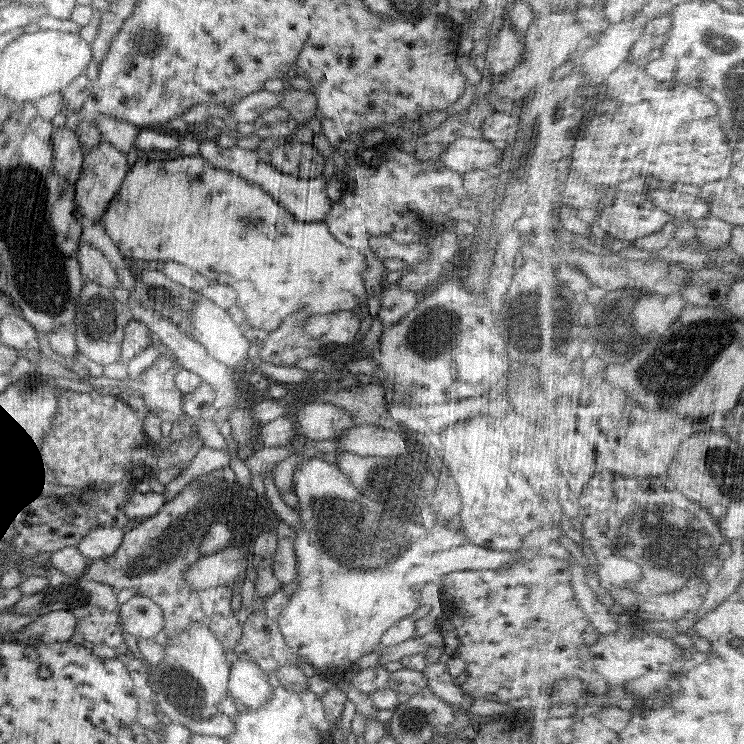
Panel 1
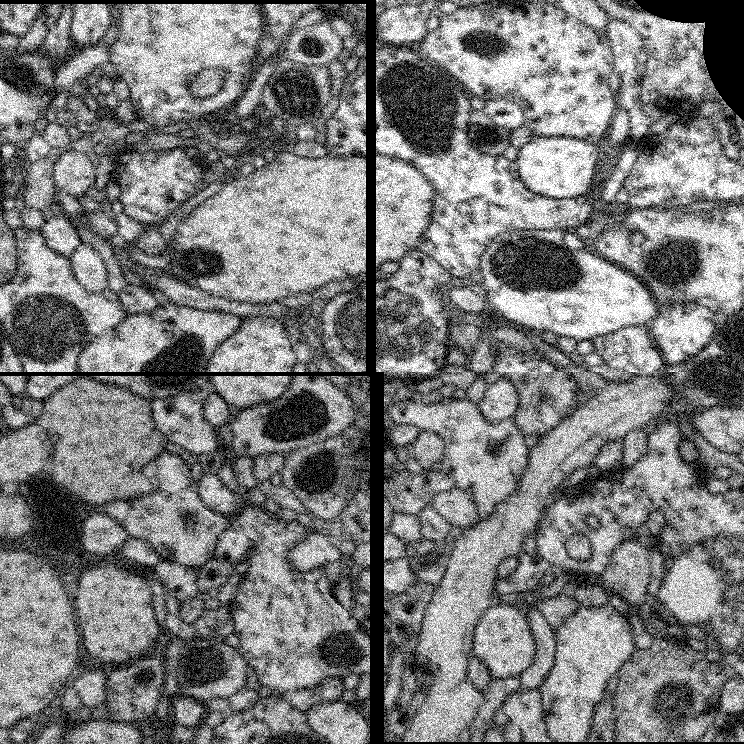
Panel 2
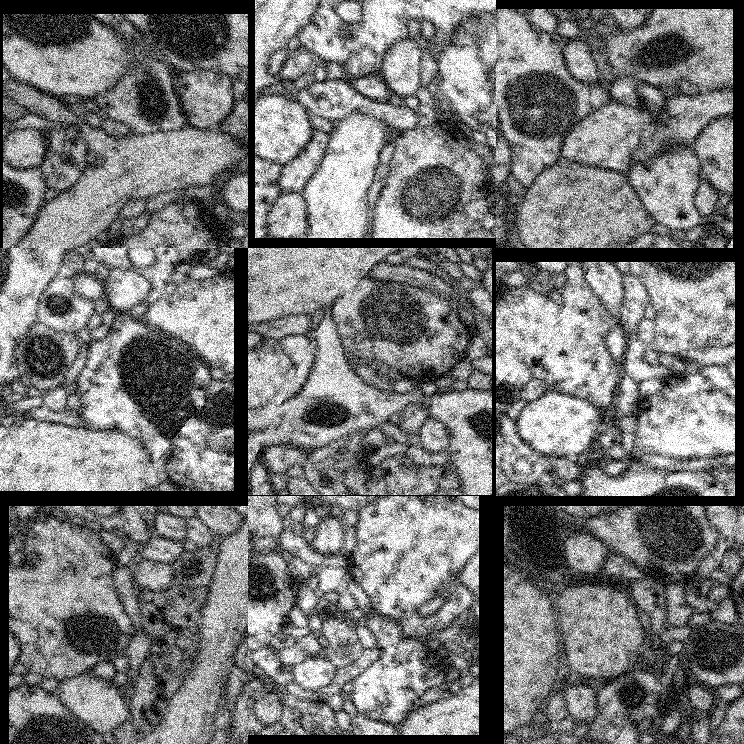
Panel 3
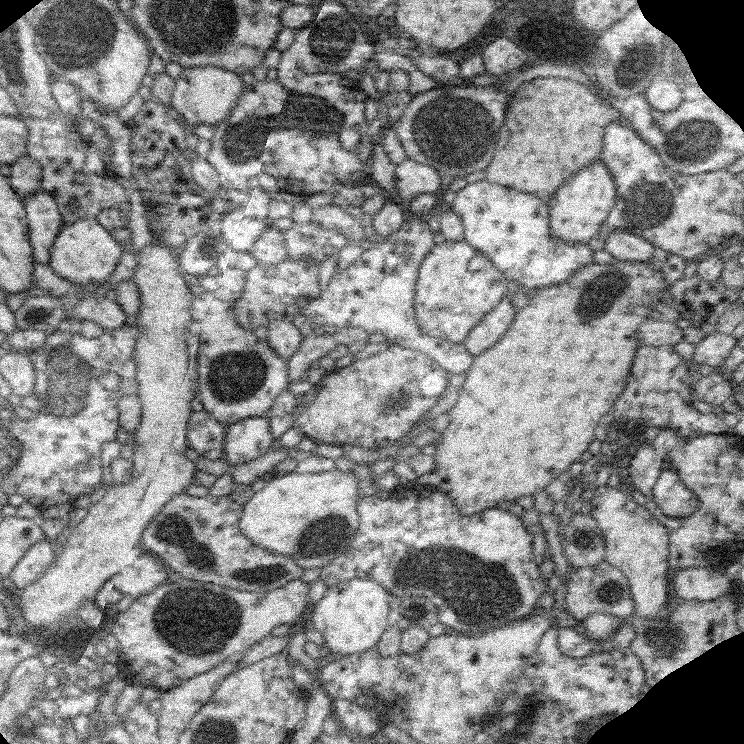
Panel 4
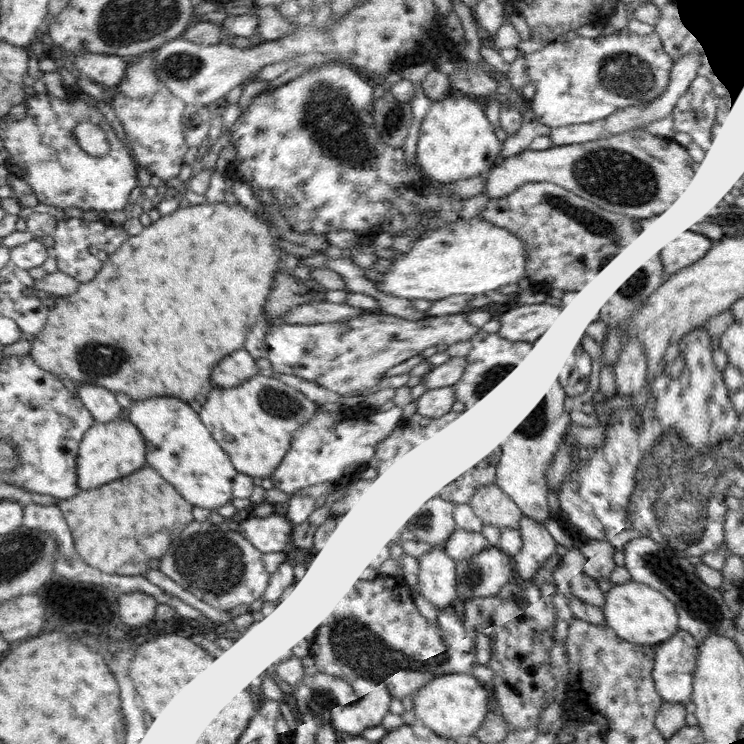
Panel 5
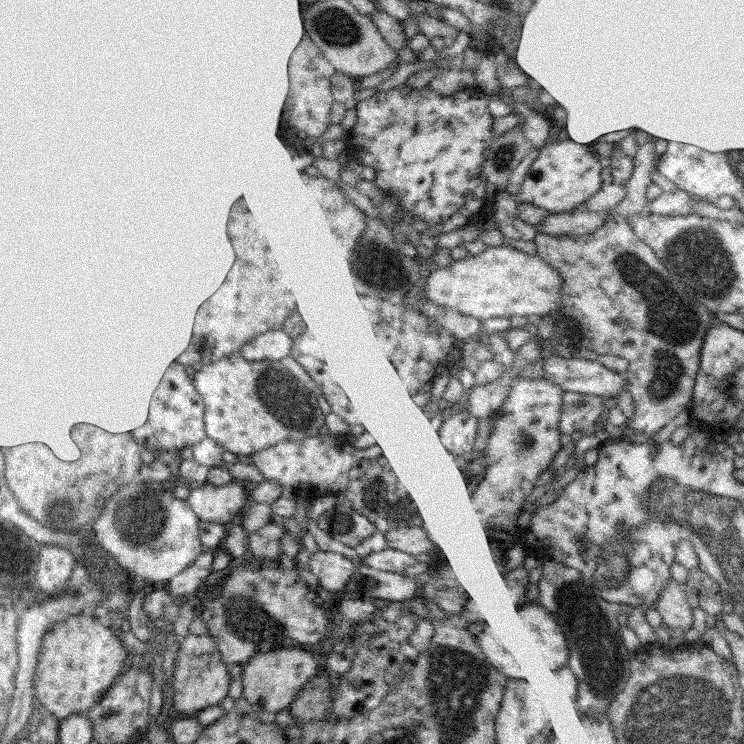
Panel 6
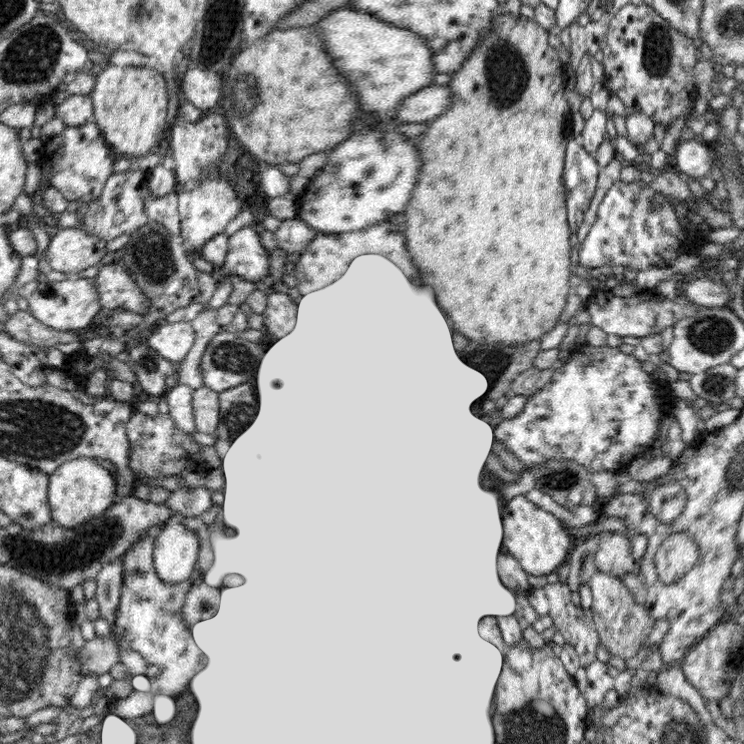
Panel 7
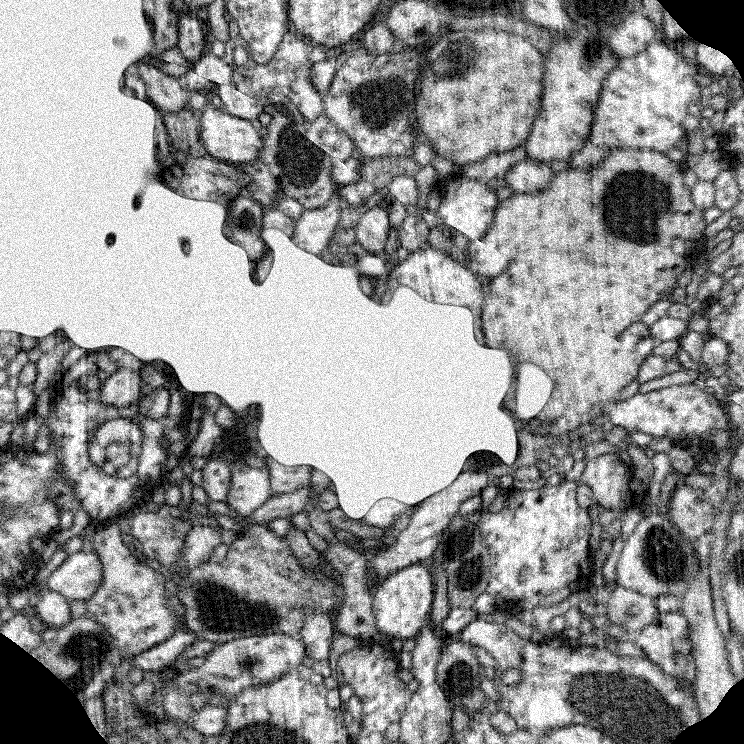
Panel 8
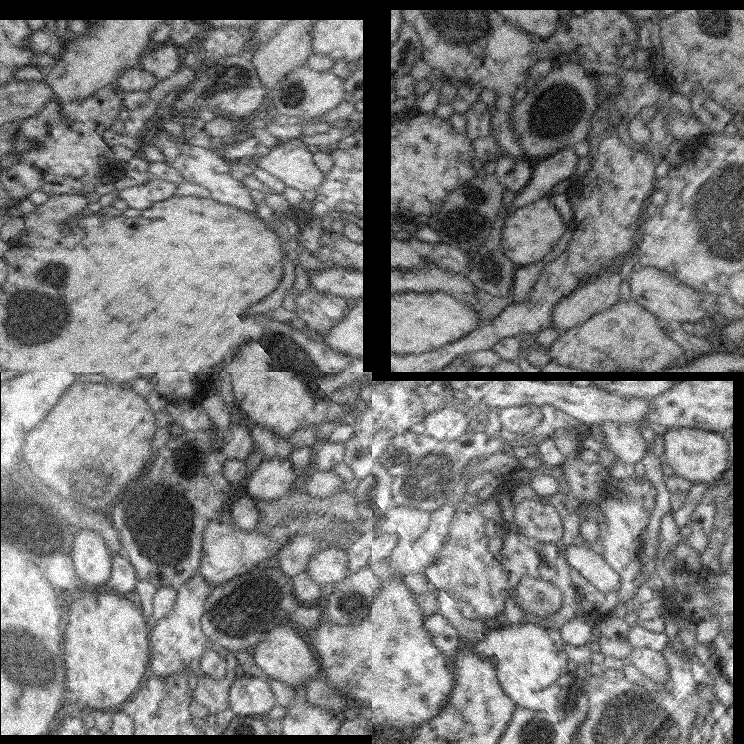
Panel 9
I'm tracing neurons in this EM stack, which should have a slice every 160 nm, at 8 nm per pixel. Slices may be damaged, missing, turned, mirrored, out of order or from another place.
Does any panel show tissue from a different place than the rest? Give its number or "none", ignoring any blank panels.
1

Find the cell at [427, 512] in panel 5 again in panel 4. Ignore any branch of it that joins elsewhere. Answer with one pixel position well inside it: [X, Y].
[269, 248]

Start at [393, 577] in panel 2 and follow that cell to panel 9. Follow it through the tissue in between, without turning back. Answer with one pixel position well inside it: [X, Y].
[329, 567]

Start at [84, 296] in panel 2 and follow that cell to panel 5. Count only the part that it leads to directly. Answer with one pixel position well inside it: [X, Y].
[26, 405]

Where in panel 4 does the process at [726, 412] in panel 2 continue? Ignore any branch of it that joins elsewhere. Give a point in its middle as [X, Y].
[34, 564]

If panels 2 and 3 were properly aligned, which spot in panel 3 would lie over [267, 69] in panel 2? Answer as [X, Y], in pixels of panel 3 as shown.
[13, 330]

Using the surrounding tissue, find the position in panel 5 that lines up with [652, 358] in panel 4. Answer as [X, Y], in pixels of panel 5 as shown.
[86, 271]

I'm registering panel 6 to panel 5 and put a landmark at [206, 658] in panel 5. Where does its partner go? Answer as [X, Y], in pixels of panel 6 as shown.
[108, 636]

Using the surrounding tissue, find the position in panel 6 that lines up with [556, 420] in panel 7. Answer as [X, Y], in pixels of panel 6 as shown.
[427, 176]

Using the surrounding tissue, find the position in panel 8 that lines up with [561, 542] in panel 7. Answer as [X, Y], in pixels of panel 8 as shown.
[421, 631]

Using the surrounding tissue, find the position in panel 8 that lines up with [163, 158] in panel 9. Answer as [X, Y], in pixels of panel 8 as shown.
[680, 387]

